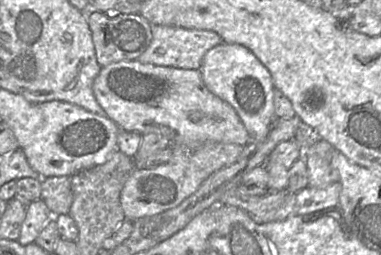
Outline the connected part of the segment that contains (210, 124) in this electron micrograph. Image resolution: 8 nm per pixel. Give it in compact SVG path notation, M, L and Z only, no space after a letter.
M138 59L115 61L100 67L92 91L96 102L119 130L141 135L170 133L173 143L188 147L210 141L244 146L250 141L234 109L207 89L198 69L159 66Z

